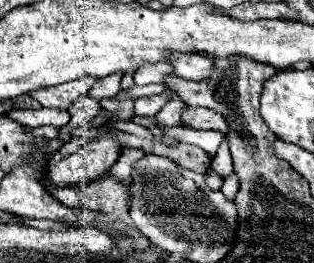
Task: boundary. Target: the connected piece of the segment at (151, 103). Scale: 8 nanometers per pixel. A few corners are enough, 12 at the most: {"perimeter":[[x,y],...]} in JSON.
{"perimeter":[[166,86],[158,96],[134,100],[136,116],[154,116],[176,96],[176,90]]}

